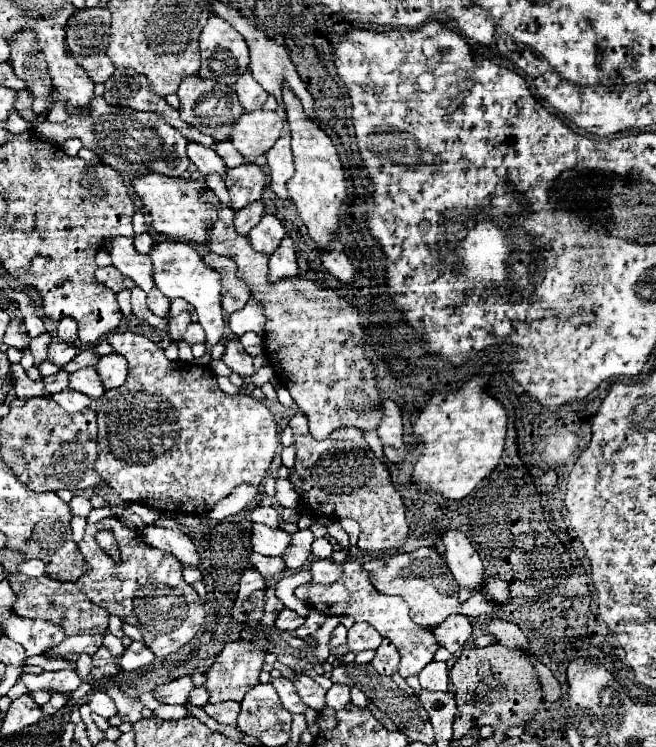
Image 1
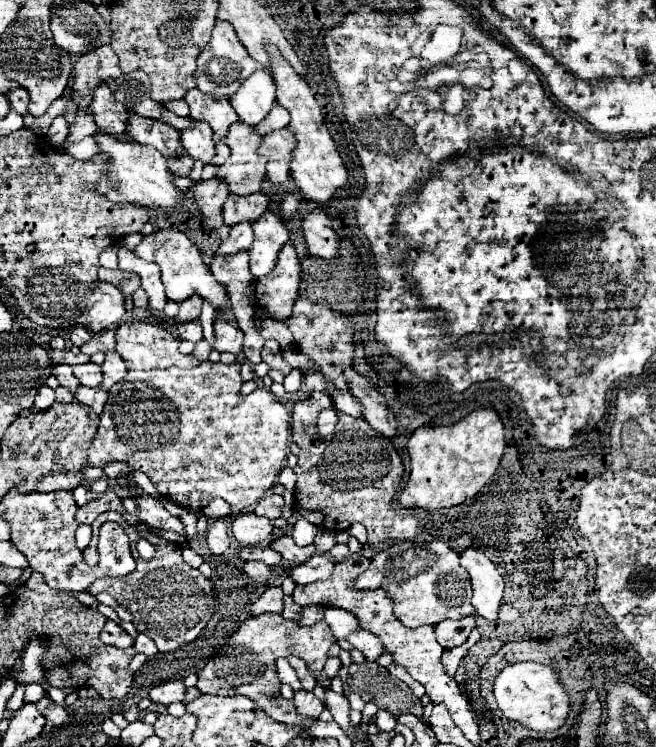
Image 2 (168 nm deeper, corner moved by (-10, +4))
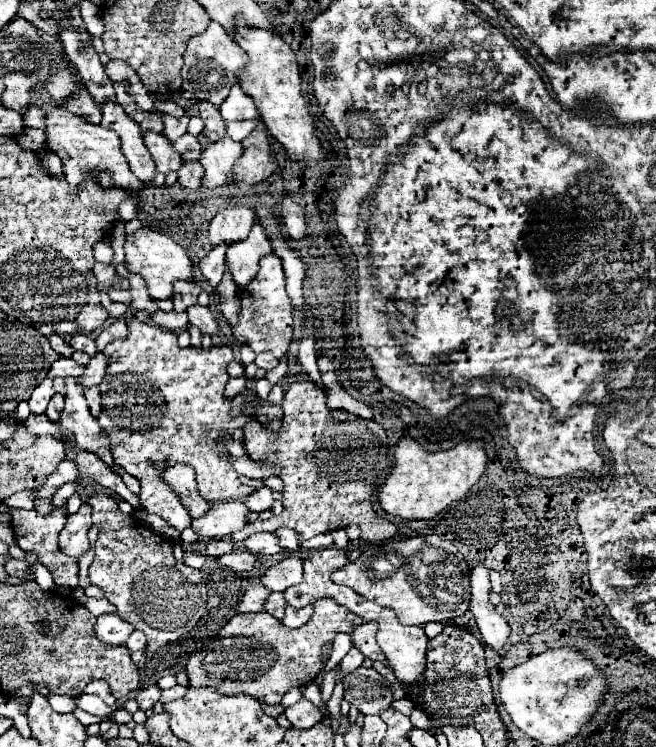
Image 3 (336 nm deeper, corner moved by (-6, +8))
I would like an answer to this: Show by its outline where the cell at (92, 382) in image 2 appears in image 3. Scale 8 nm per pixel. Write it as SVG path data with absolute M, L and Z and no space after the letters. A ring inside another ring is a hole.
M60 358L60 360L56 360L52 364L50 372L48 372L50 378L58 378L58 376L60 378L66 378L66 376L76 376L78 378L80 374L84 374L84 366L80 366L72 358Z

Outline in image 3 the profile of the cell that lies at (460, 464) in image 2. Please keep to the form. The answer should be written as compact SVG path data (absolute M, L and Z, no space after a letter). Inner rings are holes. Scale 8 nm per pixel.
M402 438L394 450L392 472L378 490L378 502L386 514L404 520L430 520L446 506L460 500L478 482L486 470L486 462L488 458L480 440L460 442L452 450L430 454L412 438Z

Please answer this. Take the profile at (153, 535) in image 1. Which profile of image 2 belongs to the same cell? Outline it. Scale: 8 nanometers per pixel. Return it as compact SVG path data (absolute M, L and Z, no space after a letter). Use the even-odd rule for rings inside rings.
M140 492L134 494L134 500L136 500L138 506L140 506L140 520L144 520L148 526L158 528L158 530L172 530L172 532L176 532L176 534L180 534L180 536L186 536L182 522L180 522L176 516L172 516L172 514L162 506L162 502L154 500L154 498L148 496L148 494L140 494Z

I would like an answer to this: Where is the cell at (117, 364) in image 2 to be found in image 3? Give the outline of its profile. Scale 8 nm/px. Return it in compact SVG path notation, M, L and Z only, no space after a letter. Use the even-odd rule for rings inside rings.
M96 354L96 356L86 364L86 370L84 370L84 374L78 378L78 382L80 382L84 388L96 386L98 382L102 382L104 372L106 372L106 366L108 366L106 356L104 356L104 354Z

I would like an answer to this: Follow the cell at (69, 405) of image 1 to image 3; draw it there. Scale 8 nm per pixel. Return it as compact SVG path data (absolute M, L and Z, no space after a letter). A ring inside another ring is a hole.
M98 386L86 388L86 390L84 390L84 396L86 396L86 400L88 400L90 412L92 412L94 416L98 416L100 410L102 410L102 404L100 404L100 388L98 388Z

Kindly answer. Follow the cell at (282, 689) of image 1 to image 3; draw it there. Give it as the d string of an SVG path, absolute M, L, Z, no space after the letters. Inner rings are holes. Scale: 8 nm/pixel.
M302 698L298 704L286 708L286 718L290 720L290 724L298 730L308 730L312 728L316 722L322 720L322 712L306 698Z

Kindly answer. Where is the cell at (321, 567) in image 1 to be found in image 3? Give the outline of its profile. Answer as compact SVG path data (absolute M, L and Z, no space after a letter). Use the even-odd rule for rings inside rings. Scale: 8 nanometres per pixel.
M294 556L280 560L260 576L262 586L268 588L270 592L284 592L286 588L298 584L300 580L302 580L302 560Z

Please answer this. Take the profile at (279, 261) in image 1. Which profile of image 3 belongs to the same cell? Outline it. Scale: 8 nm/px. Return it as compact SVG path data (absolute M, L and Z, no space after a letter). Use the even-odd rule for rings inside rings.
M276 254L260 258L260 270L256 278L248 286L244 286L238 324L236 328L232 328L232 336L240 344L250 346L256 354L272 352L278 360L282 360L288 354L292 342L292 304L286 294L282 260Z

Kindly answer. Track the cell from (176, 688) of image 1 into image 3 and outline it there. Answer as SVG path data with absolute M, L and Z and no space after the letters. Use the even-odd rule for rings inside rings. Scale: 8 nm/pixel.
M148 686L148 688L140 690L134 700L138 702L140 710L150 710L158 702L158 698L160 698L160 690L156 686Z

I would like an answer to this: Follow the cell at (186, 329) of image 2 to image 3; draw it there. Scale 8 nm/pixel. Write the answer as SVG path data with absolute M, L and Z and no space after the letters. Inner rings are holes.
M156 312L156 314L152 314L152 320L158 326L168 328L168 330L180 330L180 328L186 328L186 324L188 324L186 312L182 312L182 314L178 314L178 312L168 312L168 314Z

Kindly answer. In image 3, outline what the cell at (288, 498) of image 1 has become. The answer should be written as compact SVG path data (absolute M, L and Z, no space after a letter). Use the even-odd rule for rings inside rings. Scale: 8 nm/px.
M232 458L232 462L234 462L234 470L248 478L262 480L268 476L276 476L276 466L272 466L272 464L262 464L262 468L260 468L260 464L252 462L250 458Z

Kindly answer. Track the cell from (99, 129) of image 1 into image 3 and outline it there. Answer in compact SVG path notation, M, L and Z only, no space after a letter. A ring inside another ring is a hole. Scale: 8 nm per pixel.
M146 134L144 144L146 144L146 148L150 150L150 154L152 154L154 162L156 162L158 172L168 174L168 172L178 170L182 166L180 154L172 148L170 140L164 138L162 134Z

